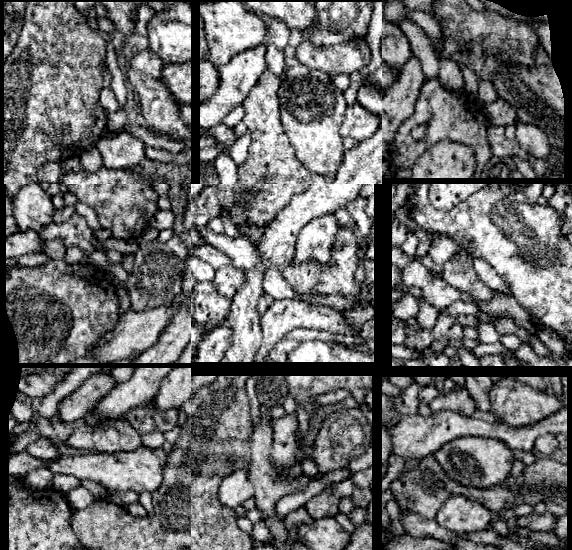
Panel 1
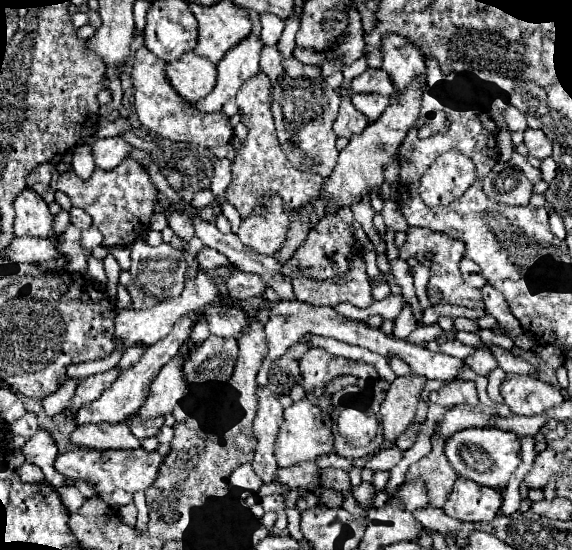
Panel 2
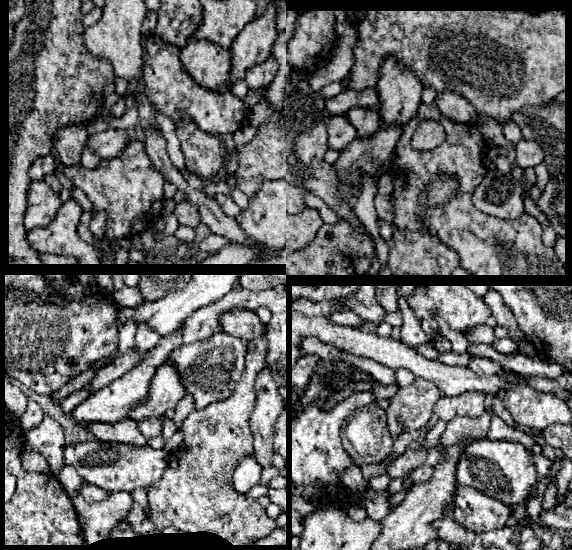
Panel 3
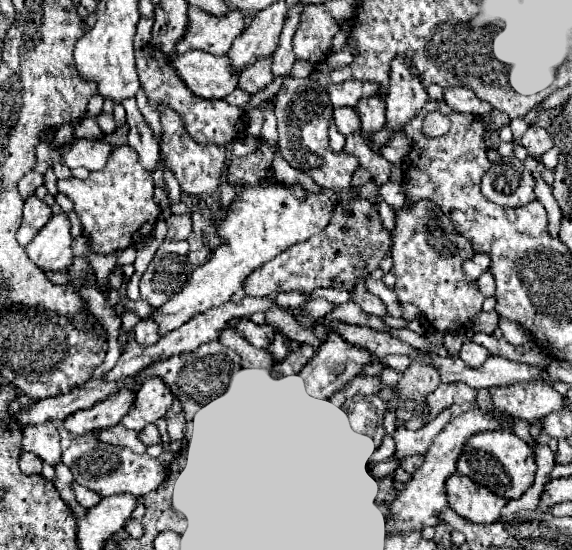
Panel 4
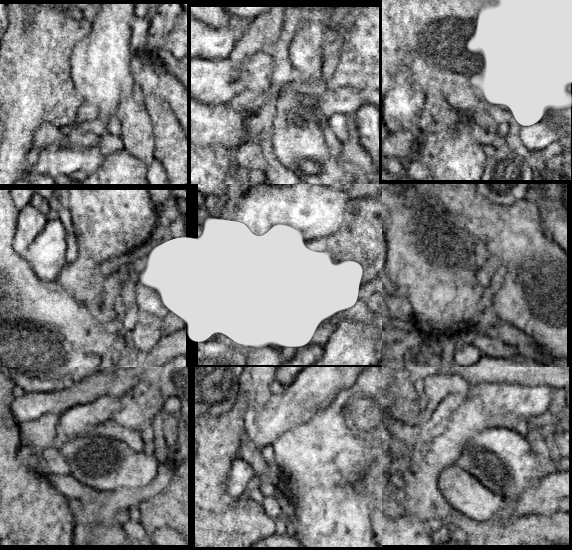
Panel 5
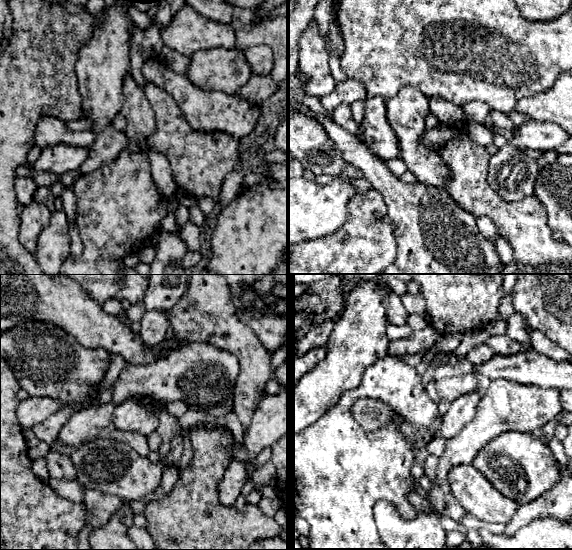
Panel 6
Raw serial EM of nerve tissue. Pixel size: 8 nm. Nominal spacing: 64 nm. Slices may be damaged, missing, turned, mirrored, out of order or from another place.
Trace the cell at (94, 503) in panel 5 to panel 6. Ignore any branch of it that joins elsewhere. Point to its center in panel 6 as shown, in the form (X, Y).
(100, 506)

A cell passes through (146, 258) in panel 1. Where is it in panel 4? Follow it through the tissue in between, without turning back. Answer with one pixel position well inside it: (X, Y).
(165, 279)

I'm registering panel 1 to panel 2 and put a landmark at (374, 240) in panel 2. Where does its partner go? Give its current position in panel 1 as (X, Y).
(366, 234)

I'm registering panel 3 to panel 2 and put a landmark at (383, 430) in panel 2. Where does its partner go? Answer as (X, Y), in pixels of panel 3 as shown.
(389, 440)

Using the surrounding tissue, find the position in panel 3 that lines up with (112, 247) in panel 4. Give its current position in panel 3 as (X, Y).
(120, 235)

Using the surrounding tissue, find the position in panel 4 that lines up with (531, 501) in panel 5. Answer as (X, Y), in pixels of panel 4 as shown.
(535, 506)

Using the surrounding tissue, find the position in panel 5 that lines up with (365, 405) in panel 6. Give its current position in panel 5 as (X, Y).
(361, 404)

